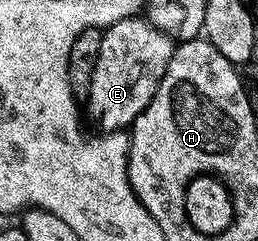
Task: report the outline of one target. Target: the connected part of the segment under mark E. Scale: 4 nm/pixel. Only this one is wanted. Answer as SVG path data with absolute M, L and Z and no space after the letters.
M140 16L109 26L104 32L102 50L86 97L89 116L96 122L103 122L110 132L129 129L153 103L162 80L168 74L175 47L172 39Z

